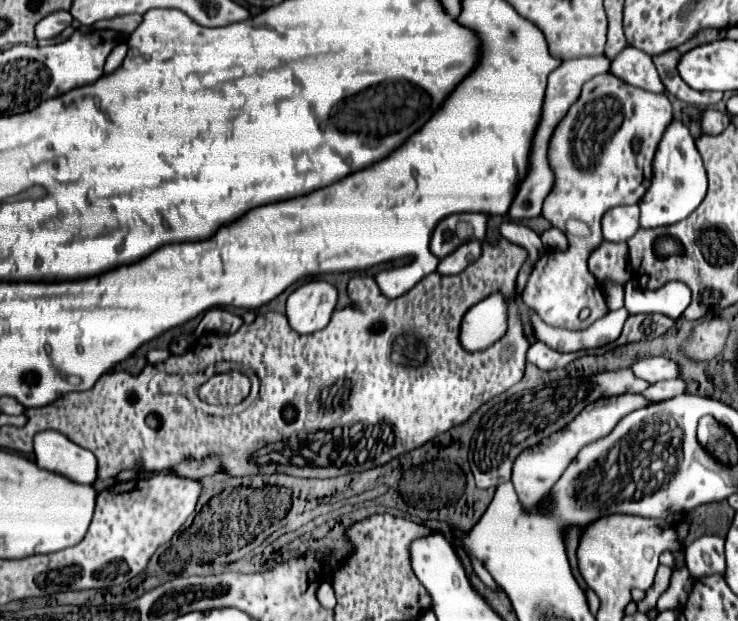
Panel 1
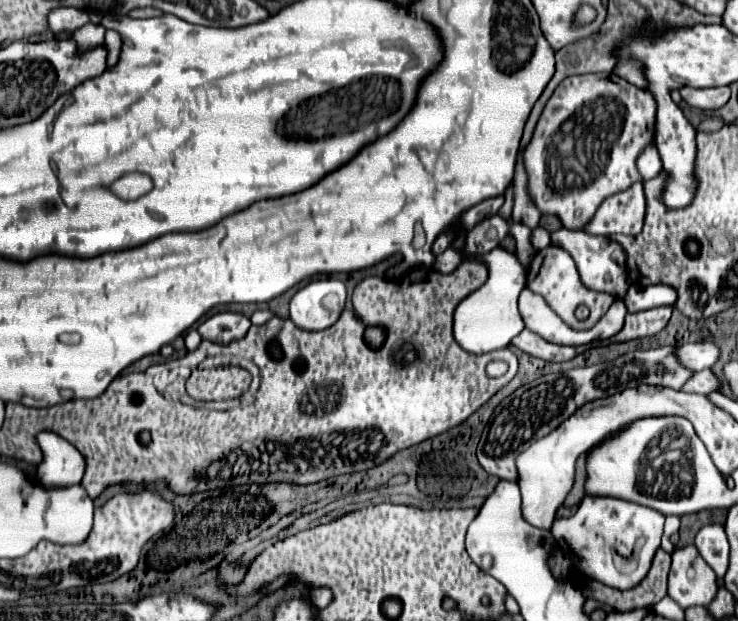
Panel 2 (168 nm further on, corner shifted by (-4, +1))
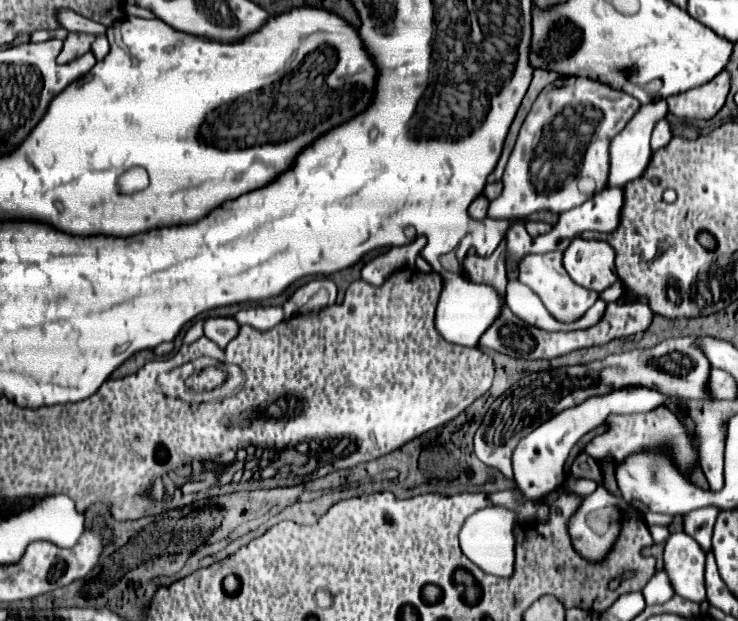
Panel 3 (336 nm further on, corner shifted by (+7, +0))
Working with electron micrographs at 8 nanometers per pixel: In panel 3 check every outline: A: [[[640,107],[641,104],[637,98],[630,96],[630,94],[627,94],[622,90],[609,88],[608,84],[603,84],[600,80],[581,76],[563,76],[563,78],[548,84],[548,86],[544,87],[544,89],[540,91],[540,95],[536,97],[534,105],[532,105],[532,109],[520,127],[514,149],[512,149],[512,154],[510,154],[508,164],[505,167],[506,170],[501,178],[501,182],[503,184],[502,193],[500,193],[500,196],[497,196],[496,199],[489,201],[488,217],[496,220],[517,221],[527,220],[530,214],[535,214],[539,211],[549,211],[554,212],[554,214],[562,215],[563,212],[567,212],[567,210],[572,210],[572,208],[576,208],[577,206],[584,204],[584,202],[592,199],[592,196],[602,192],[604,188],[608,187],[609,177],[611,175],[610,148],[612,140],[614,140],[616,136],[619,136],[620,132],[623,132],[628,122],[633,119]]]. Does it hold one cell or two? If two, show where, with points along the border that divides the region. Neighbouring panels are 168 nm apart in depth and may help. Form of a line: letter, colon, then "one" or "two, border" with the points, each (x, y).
A: one

